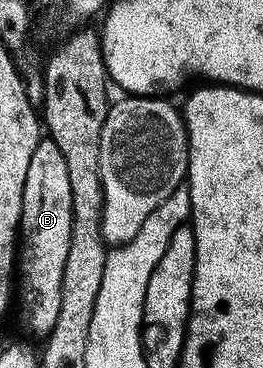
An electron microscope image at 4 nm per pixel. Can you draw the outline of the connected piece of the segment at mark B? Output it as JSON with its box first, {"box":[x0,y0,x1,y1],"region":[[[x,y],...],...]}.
{"box":[17,138,72,336],"region":[[[41,138],[29,160],[22,188],[21,254],[17,268],[17,294],[24,305],[28,326],[40,336],[51,332],[61,310],[61,288],[65,260],[69,252],[72,228],[72,198],[69,172],[59,146],[50,138]]]}

